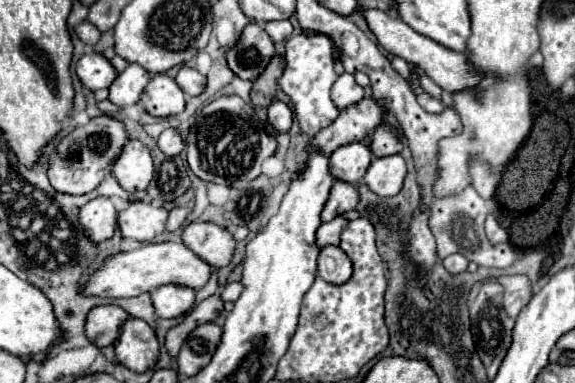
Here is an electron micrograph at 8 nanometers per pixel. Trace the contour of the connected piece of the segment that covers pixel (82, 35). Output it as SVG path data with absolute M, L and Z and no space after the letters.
M83 21L81 25L77 25L75 31L77 31L79 39L83 43L89 43L89 45L97 45L99 39L101 39L101 31L93 23L89 23L89 21Z

